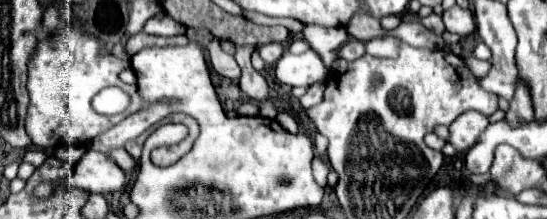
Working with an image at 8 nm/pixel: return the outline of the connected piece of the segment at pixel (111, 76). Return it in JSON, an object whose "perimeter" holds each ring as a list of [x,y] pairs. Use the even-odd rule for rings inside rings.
{"perimeter":[[[60,20],[56,30],[50,36],[40,36],[36,50],[28,62],[28,94],[30,106],[26,116],[26,132],[32,142],[42,148],[56,148],[64,144],[86,144],[96,134],[102,134],[110,126],[124,120],[128,114],[134,114],[144,108],[144,100],[138,94],[136,86],[124,84],[118,74],[126,68],[124,62],[102,50],[102,44],[96,36],[70,26]],[[106,86],[118,86],[128,92],[132,104],[124,114],[118,116],[98,116],[90,100]]]}

